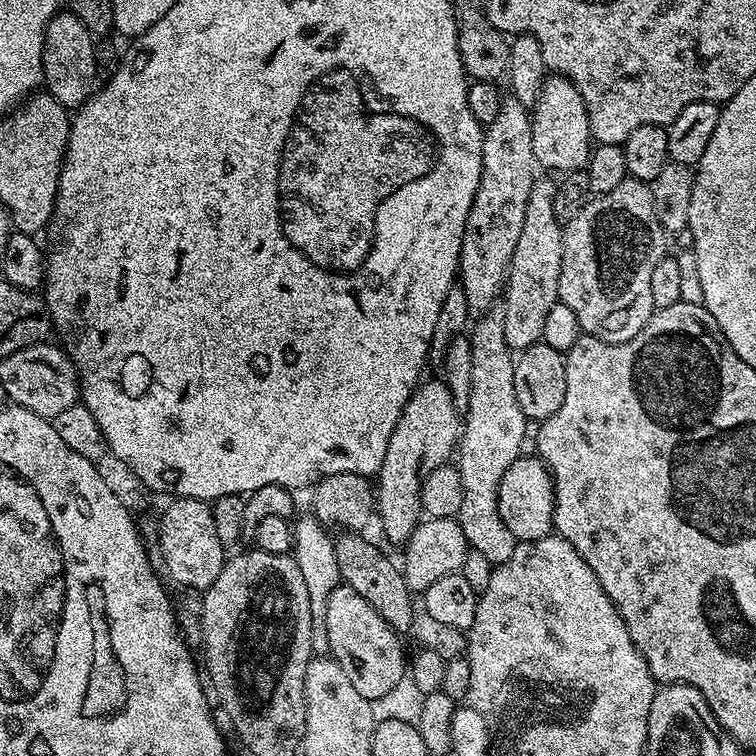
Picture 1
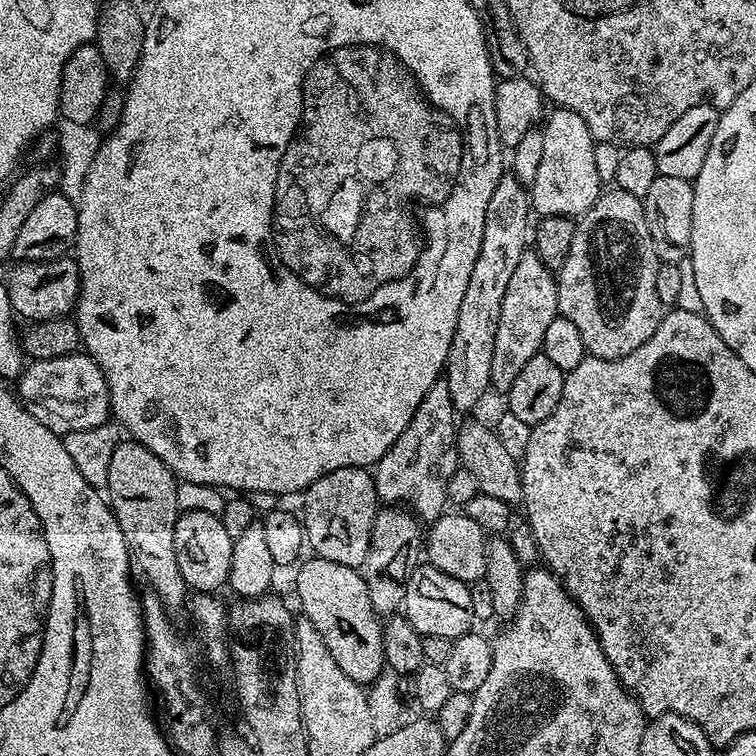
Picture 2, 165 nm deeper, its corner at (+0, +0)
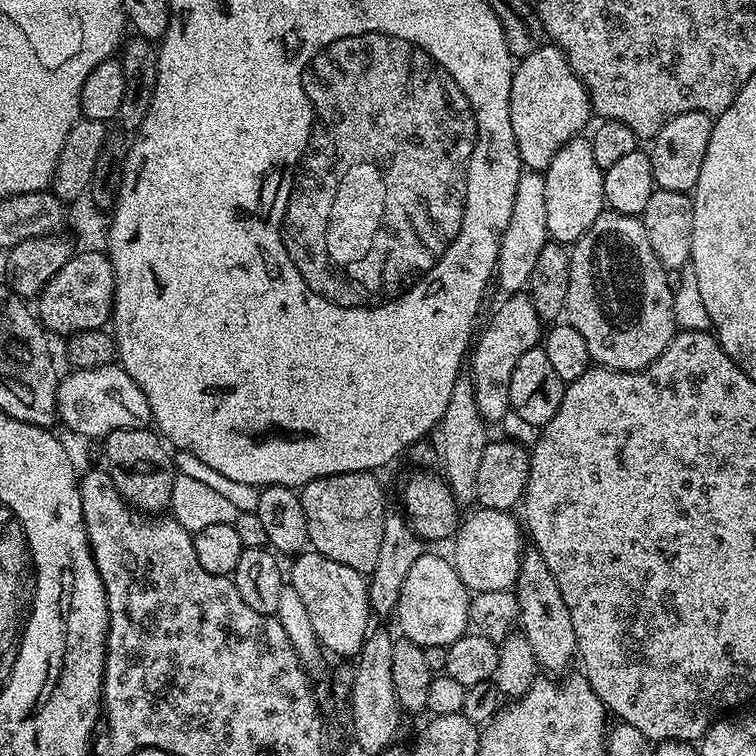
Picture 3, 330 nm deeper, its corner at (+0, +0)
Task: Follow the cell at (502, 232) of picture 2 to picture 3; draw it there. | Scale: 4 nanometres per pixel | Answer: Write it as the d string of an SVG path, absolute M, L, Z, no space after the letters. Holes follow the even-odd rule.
M462 374L454 382L454 394L450 394L450 403L446 405L446 414L442 414L440 423L434 429L434 448L438 453L438 464L442 469L442 475L448 482L448 489L454 494L456 503L461 506L472 506L476 504L476 483L478 482L478 466L482 462L482 450L486 450L486 446L490 442L488 436L489 425L482 418L482 414L478 410L478 402L474 402L474 386L472 385L472 377L468 374Z

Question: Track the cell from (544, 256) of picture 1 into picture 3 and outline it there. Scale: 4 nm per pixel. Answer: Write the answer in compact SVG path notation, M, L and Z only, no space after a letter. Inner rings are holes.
M512 294L500 304L500 309L492 316L488 325L479 329L470 352L470 375L474 386L474 402L478 402L478 410L486 422L500 420L510 412L510 377L514 374L514 366L518 366L518 358L526 354L526 350L537 347L542 340L542 322L538 318L538 310L534 310L532 297L527 294Z

